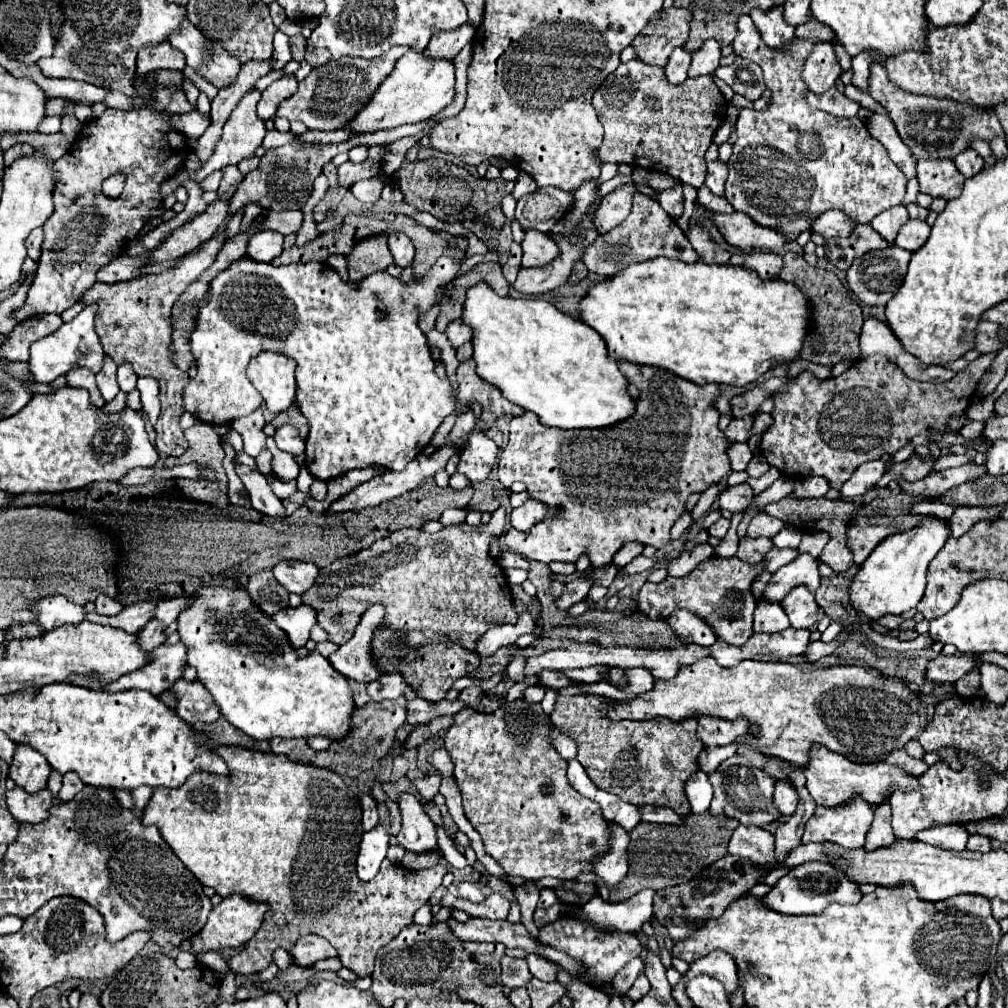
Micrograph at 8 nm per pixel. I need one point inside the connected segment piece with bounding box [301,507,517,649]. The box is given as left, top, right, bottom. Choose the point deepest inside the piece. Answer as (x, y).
(453, 589)

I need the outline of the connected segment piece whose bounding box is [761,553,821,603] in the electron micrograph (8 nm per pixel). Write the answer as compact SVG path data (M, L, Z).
M809 553L795 557L791 563L783 565L777 573L773 573L761 599L781 603L785 593L789 593L789 589L793 589L797 585L805 585L811 593L815 593L817 587L821 585L817 559L811 557Z

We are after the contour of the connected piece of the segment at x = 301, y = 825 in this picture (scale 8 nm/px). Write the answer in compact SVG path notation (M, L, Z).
M217 745L213 753L229 765L229 775L193 775L177 789L155 789L143 809L141 823L155 825L183 865L203 885L213 887L217 895L241 893L249 899L269 903L261 929L239 955L229 959L229 969L241 975L259 973L271 965L271 955L277 947L291 949L297 935L315 933L337 949L337 959L343 967L351 969L357 977L371 975L375 953L397 937L403 927L413 925L415 911L429 901L447 869L437 865L433 869L407 871L385 859L377 877L361 883L355 877L355 863L351 861L355 827L361 827L361 805L337 773L245 747Z

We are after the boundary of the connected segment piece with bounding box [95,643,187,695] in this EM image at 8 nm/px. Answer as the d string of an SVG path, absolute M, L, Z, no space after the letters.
M161 645L153 651L151 661L133 673L127 673L125 677L119 677L115 683L109 683L107 687L95 685L95 691L127 691L127 689L145 689L153 695L159 695L177 681L177 677L183 677L183 669L187 665L187 649L185 645Z

